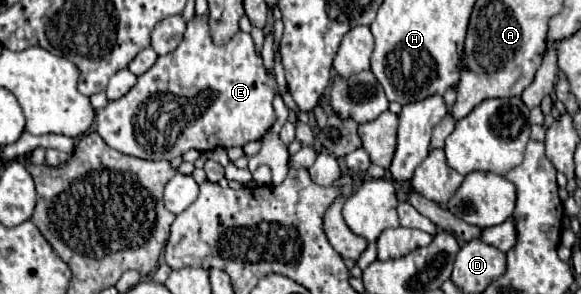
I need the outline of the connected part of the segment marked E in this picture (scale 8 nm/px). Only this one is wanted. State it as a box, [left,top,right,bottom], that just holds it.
[97,16,281,162]

